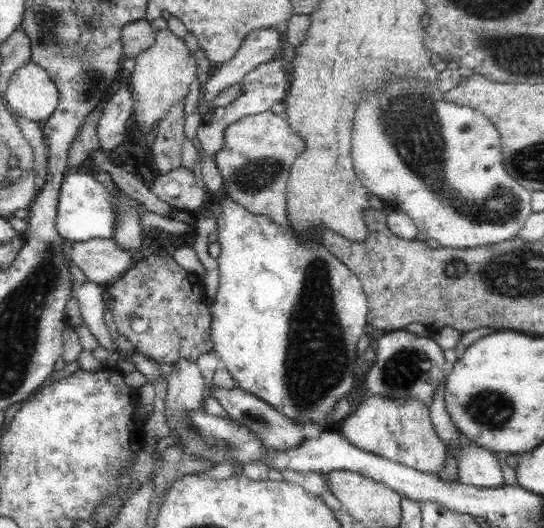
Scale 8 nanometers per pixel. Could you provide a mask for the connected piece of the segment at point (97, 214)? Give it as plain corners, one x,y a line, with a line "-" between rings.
90,168
85,170
69,171
65,173
61,181
59,193
59,204
57,207
56,229
58,233
69,242
88,241
89,239
111,239
113,225
115,224
115,209
113,209
113,195
109,193
109,188
105,187
93,175
89,175

